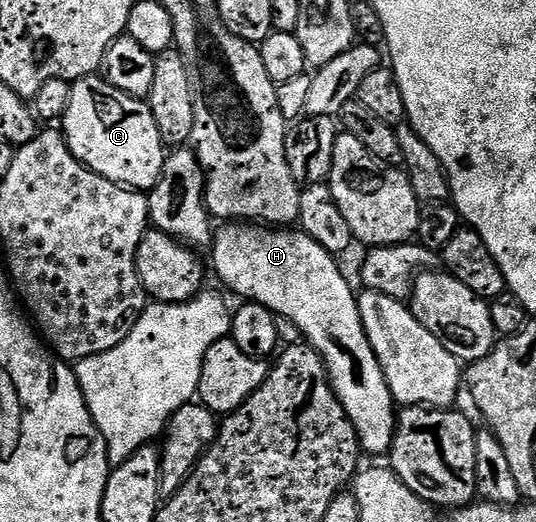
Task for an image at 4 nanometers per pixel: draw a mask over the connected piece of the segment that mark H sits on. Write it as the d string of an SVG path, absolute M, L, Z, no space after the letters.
M225 224L222 230L220 227L214 233L212 250L213 266L223 285L230 286L241 300L258 302L277 317L291 320L291 324L301 330L304 341L314 346L319 356L324 358L329 382L355 428L362 451L366 455L388 455L393 446L393 433L397 430L398 411L395 409L383 368L361 323L357 307L358 295L353 294L344 272L337 267L338 259L328 254L318 242L311 240L309 234L293 228L270 228L265 224Z

